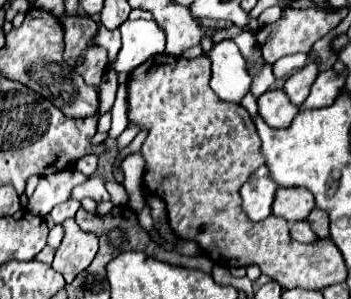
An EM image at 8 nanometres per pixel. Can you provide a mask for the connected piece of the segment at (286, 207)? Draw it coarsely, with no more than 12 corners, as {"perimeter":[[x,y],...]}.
{"perimeter":[[279,187],[273,215],[303,221],[315,207],[305,187]]}

